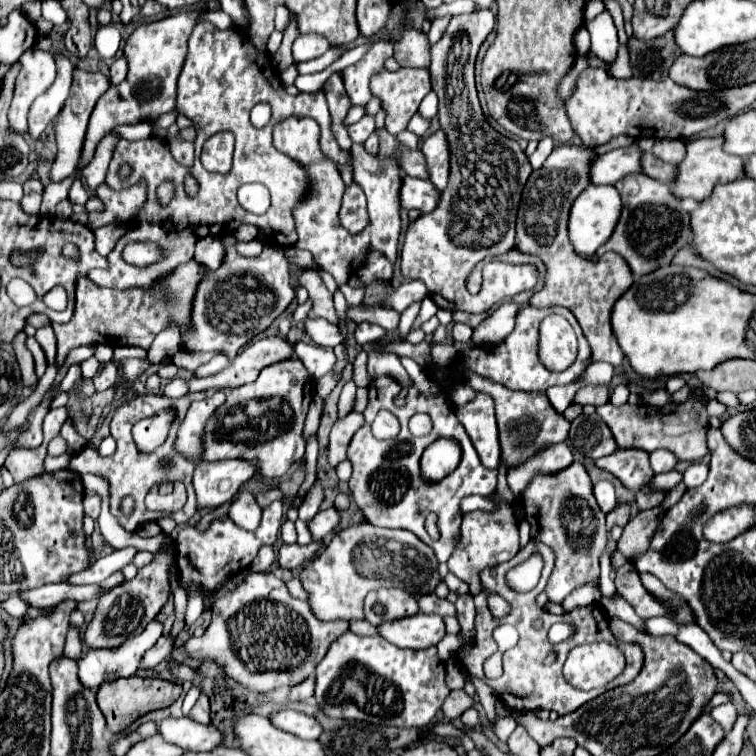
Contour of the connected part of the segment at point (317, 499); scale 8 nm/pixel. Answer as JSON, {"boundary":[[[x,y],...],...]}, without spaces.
{"boundary":[[[317,481],[309,489],[309,493],[307,493],[307,497],[305,497],[305,501],[303,501],[301,509],[299,509],[299,519],[305,521],[305,523],[309,523],[317,515],[321,501],[323,501],[323,487],[321,487],[321,481]]]}

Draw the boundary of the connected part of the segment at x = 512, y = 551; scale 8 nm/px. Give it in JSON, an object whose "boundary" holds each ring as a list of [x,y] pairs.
{"boundary":[[[493,493],[489,499],[493,499],[499,509],[495,513],[487,513],[487,511],[471,511],[463,515],[463,525],[461,525],[461,541],[457,543],[453,555],[449,557],[449,571],[453,571],[461,581],[465,581],[469,585],[469,593],[477,595],[481,593],[483,585],[481,585],[481,571],[487,567],[493,567],[497,563],[509,561],[511,557],[517,555],[517,545],[519,545],[519,527],[517,521],[511,513],[511,507],[505,505],[497,493]]]}

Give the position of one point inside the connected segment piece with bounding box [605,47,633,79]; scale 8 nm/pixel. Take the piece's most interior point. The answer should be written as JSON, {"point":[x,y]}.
{"point":[621,67]}

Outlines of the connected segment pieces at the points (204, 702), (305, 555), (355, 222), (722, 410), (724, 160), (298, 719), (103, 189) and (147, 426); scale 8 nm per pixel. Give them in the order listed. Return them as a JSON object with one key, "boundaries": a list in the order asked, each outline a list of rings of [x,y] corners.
{"boundaries":[[[[201,693],[201,697],[197,699],[195,707],[191,709],[189,717],[197,723],[211,723],[211,711],[209,711],[209,699],[205,693]]],[[[315,541],[315,543],[309,543],[309,545],[281,545],[279,549],[279,565],[283,569],[297,569],[301,565],[305,565],[307,561],[311,561],[319,549],[323,547],[321,541]]],[[[355,181],[345,187],[339,219],[341,225],[353,235],[361,232],[369,223],[366,196],[361,185],[357,185]]],[[[707,399],[707,409],[709,409],[709,415],[711,417],[717,417],[717,419],[723,419],[725,413],[727,413],[727,407],[723,403],[719,403],[717,399]]],[[[723,137],[693,139],[687,143],[687,155],[685,155],[685,161],[681,161],[679,165],[679,173],[673,183],[673,193],[679,199],[693,197],[695,201],[705,201],[705,197],[713,193],[713,187],[717,183],[731,183],[743,175],[745,175],[745,161],[737,155],[723,151]]],[[[285,709],[285,711],[273,713],[269,719],[275,727],[279,727],[287,733],[293,733],[301,739],[319,739],[319,735],[321,735],[321,723],[315,717],[309,717],[299,711]]],[[[137,181],[131,187],[125,187],[121,191],[109,189],[109,185],[97,187],[97,197],[105,203],[103,213],[89,213],[87,225],[91,229],[107,225],[107,223],[129,223],[133,217],[137,217],[141,205],[147,201],[147,185],[145,181]]],[[[161,411],[151,419],[139,421],[133,427],[133,439],[139,447],[139,451],[149,453],[149,451],[157,449],[165,441],[173,417],[175,417],[175,411]]]]}

